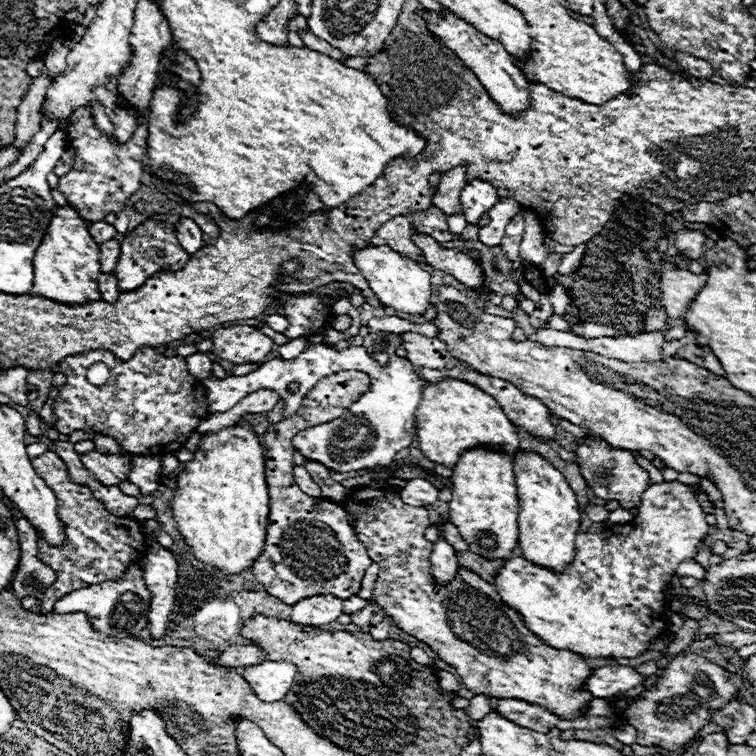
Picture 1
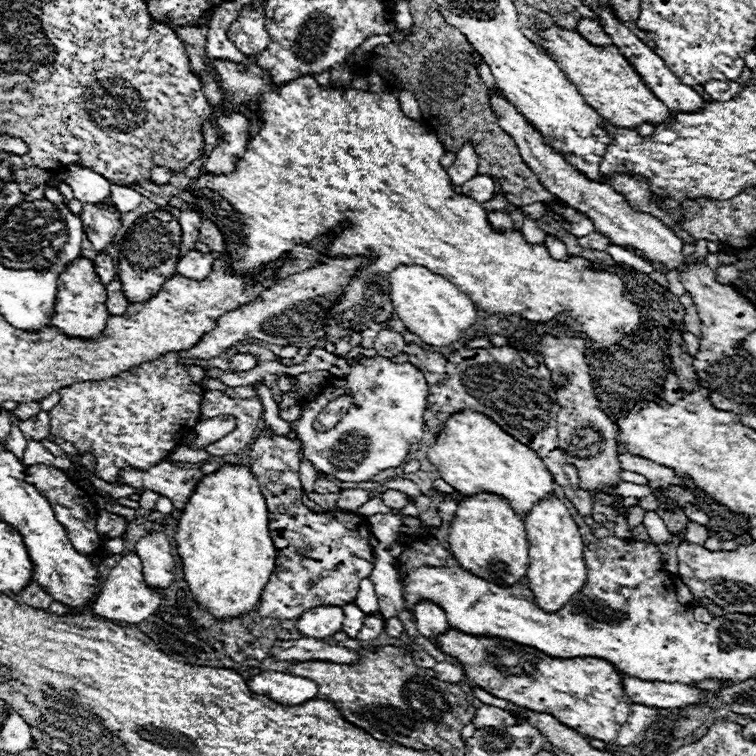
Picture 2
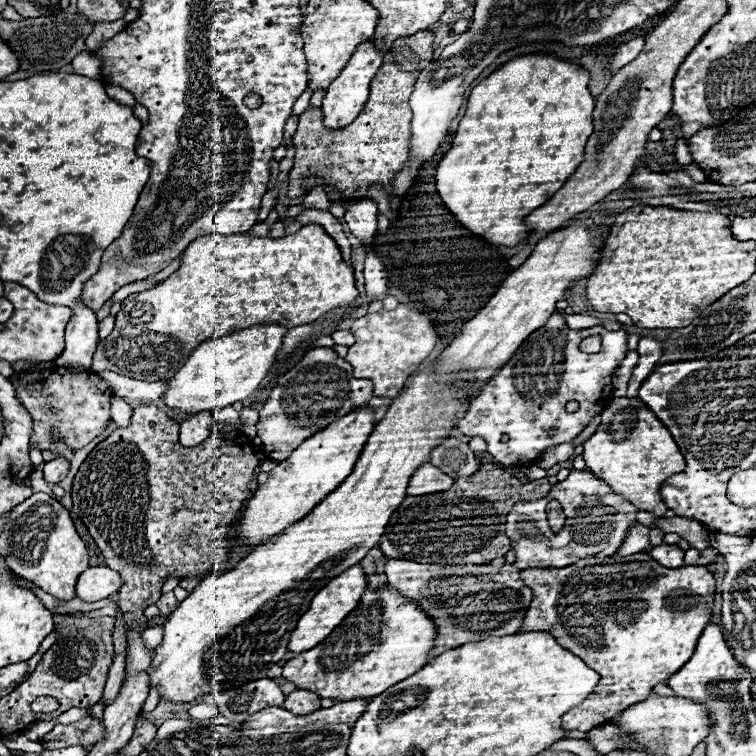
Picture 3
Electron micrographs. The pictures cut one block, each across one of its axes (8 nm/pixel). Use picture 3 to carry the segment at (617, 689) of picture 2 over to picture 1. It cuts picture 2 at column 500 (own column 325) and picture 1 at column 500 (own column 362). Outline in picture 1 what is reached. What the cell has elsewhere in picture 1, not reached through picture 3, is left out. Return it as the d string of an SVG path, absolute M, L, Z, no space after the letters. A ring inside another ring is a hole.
M358 488L340 506L356 518L354 532L380 566L372 600L384 608L398 628L428 644L440 660L456 668L470 692L534 702L566 720L584 716L580 710L592 696L582 686L592 670L580 654L556 650L532 634L522 616L504 604L494 584L468 568L460 568L448 586L438 588L434 584L430 574L434 544L424 538L424 530L430 526L426 508L404 504L392 488Z

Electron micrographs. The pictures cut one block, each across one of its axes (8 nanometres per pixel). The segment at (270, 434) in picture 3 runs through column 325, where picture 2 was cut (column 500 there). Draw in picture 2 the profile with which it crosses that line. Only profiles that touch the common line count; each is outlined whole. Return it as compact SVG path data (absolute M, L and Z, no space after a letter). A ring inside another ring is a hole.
M408 344L404 348L408 354L408 362L414 364L428 382L428 410L436 412L436 416L424 416L426 428L438 436L444 430L444 422L456 414L456 410L476 410L480 414L488 414L504 432L512 434L516 440L532 446L536 454L540 454L542 462L554 476L554 482L562 486L566 498L574 504L580 516L592 514L592 498L588 490L580 488L578 470L566 462L564 452L558 446L556 432L556 390L550 382L550 372L542 364L542 368L530 368L522 362L518 350L504 348L476 348L476 350L456 350L450 356L440 356L436 352L426 352L416 344Z

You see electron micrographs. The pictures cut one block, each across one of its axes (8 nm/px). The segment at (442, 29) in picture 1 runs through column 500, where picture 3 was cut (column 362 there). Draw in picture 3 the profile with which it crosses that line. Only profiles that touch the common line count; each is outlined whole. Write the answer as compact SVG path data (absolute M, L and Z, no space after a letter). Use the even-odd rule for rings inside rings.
M368 40L364 44L358 46L358 50L352 54L350 62L346 64L346 68L340 72L340 76L330 84L330 88L326 90L324 102L322 102L322 114L324 114L324 126L328 130L340 130L346 128L354 118L358 118L360 108L366 104L368 94L370 94L370 80L372 74L376 74L376 70L380 68L384 52L378 52L374 48L374 42Z

